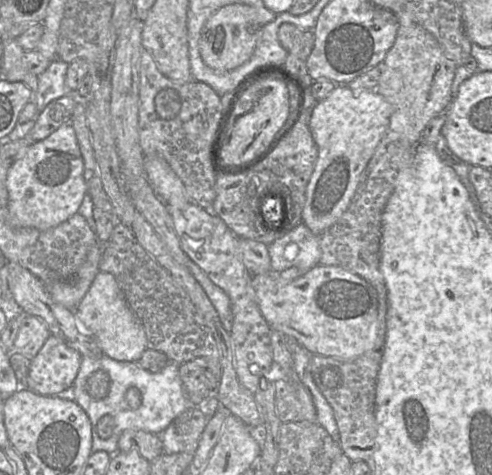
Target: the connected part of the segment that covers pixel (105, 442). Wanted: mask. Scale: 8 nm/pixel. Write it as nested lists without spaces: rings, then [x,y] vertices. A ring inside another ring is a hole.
[[[106,355],[99,358],[82,357],[77,376],[68,390],[68,395],[83,408],[90,419],[92,452],[105,451],[111,456],[119,452],[118,439],[124,430],[142,430],[159,435],[190,403],[183,390],[178,364],[169,362],[160,372],[152,373],[140,367],[137,362],[118,361]],[[98,370],[104,370],[110,378],[109,393],[101,400],[91,398],[86,391],[87,380]],[[132,387],[137,388],[142,396],[141,406],[135,410],[129,408],[125,397],[127,390]],[[105,415],[114,418],[115,427],[110,438],[101,439],[97,427],[100,418]]]

